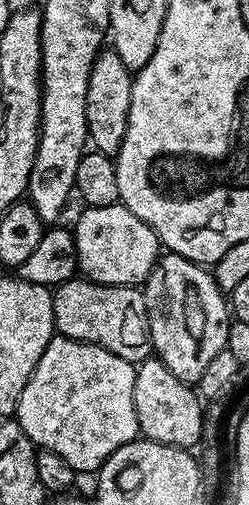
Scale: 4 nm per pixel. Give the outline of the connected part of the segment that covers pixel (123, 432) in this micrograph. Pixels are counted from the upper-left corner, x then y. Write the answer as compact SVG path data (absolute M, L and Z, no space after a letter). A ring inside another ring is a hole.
M55 335L48 347L44 347L44 355L40 355L20 395L16 410L17 423L34 446L60 455L60 459L64 459L64 463L68 463L68 467L72 467L75 474L97 474L103 463L117 449L139 436L134 406L135 372L135 362L120 359L120 355L112 355L112 351L104 347Z

